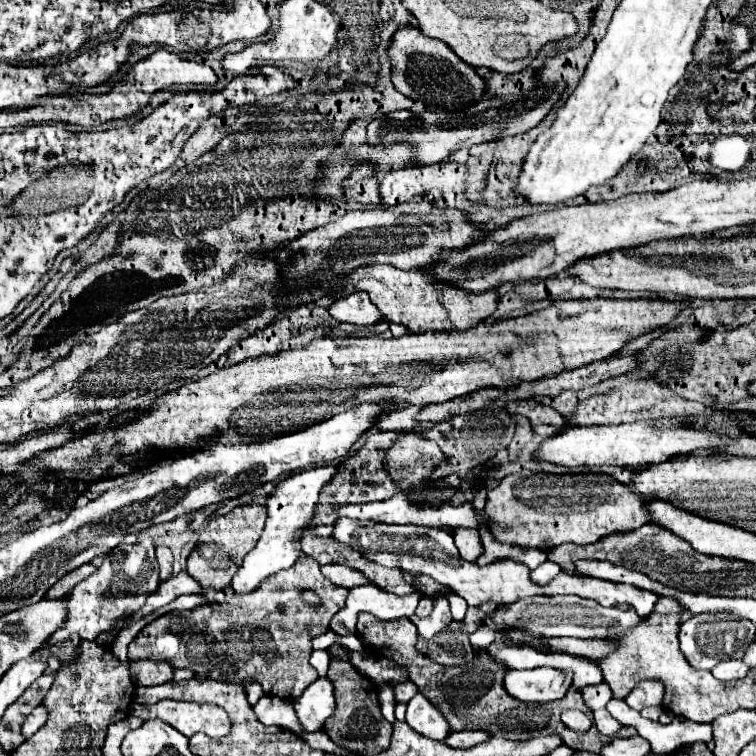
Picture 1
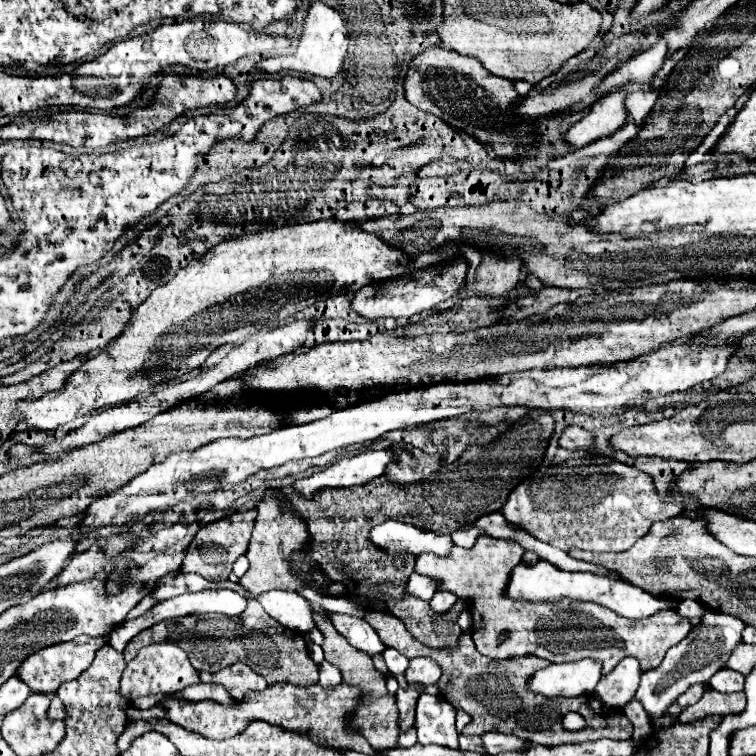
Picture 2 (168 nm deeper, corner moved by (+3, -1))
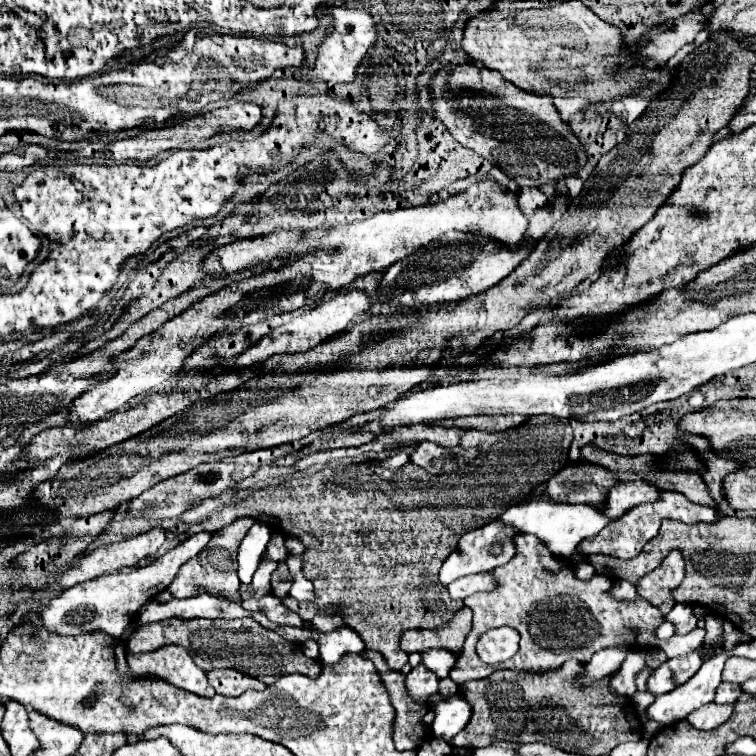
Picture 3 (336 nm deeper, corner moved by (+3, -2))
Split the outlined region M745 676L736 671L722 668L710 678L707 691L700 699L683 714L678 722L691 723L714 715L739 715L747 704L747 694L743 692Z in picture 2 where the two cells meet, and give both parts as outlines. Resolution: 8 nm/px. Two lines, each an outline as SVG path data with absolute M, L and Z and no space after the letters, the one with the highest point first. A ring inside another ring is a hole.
M722 668L710 678L708 687L720 694L731 694L743 691L745 676L736 671Z
M708 687L703 699L684 710L677 721L691 723L714 715L739 715L741 711L744 711L745 704L747 704L747 694L743 691L720 694L718 691L713 691Z

